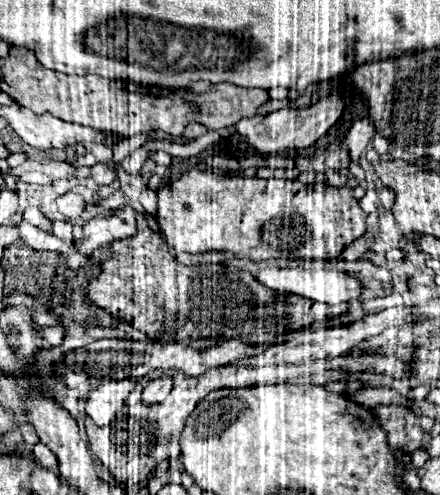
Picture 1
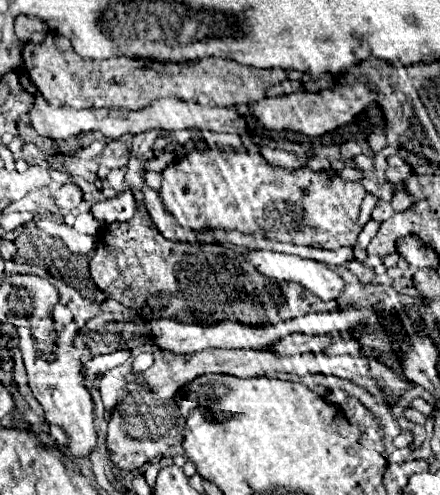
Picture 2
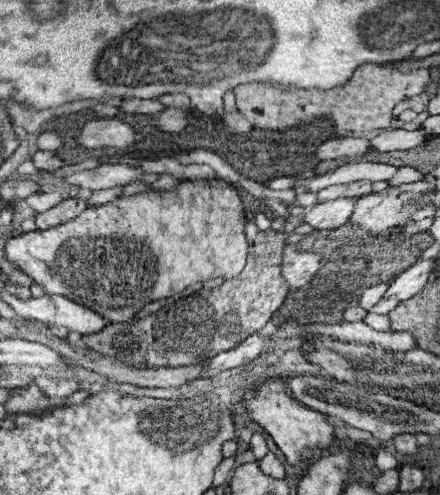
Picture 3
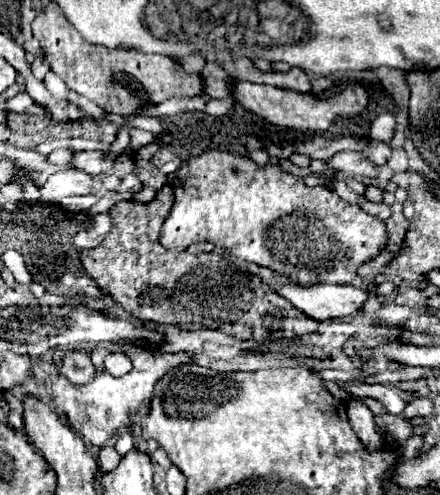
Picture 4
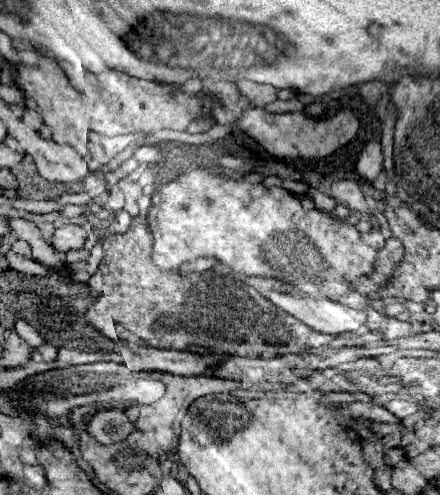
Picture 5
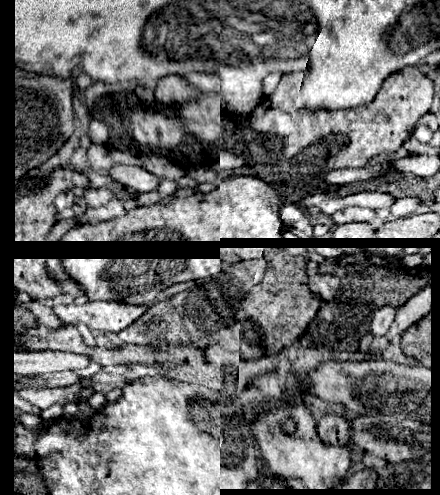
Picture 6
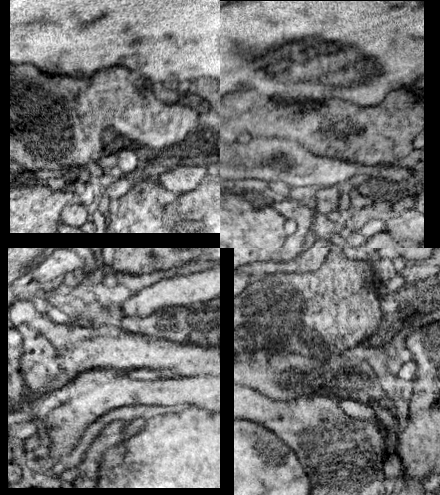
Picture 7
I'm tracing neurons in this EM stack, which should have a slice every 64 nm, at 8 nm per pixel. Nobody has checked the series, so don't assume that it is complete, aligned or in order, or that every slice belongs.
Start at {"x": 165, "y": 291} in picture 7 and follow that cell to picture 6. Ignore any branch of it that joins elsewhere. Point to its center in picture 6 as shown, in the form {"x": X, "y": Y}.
{"x": 114, "y": 317}

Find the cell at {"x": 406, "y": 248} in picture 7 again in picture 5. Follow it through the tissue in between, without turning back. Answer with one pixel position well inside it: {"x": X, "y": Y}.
{"x": 67, "y": 238}

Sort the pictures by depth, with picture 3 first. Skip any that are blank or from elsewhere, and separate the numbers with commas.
3, 6, 4, 5, 1, 2, 7

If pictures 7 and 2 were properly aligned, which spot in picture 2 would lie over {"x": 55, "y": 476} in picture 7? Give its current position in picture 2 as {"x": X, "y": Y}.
{"x": 396, "y": 453}

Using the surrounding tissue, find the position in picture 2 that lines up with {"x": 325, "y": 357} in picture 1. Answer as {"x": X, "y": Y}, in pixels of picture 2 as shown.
{"x": 314, "y": 354}

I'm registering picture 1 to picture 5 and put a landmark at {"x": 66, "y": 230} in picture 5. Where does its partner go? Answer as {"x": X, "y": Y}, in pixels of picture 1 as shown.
{"x": 67, "y": 194}

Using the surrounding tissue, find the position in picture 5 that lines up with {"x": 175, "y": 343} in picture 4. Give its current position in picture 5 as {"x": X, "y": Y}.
{"x": 197, "y": 370}

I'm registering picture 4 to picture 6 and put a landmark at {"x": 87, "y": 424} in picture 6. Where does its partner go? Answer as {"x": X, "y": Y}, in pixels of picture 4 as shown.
{"x": 357, "y": 417}

